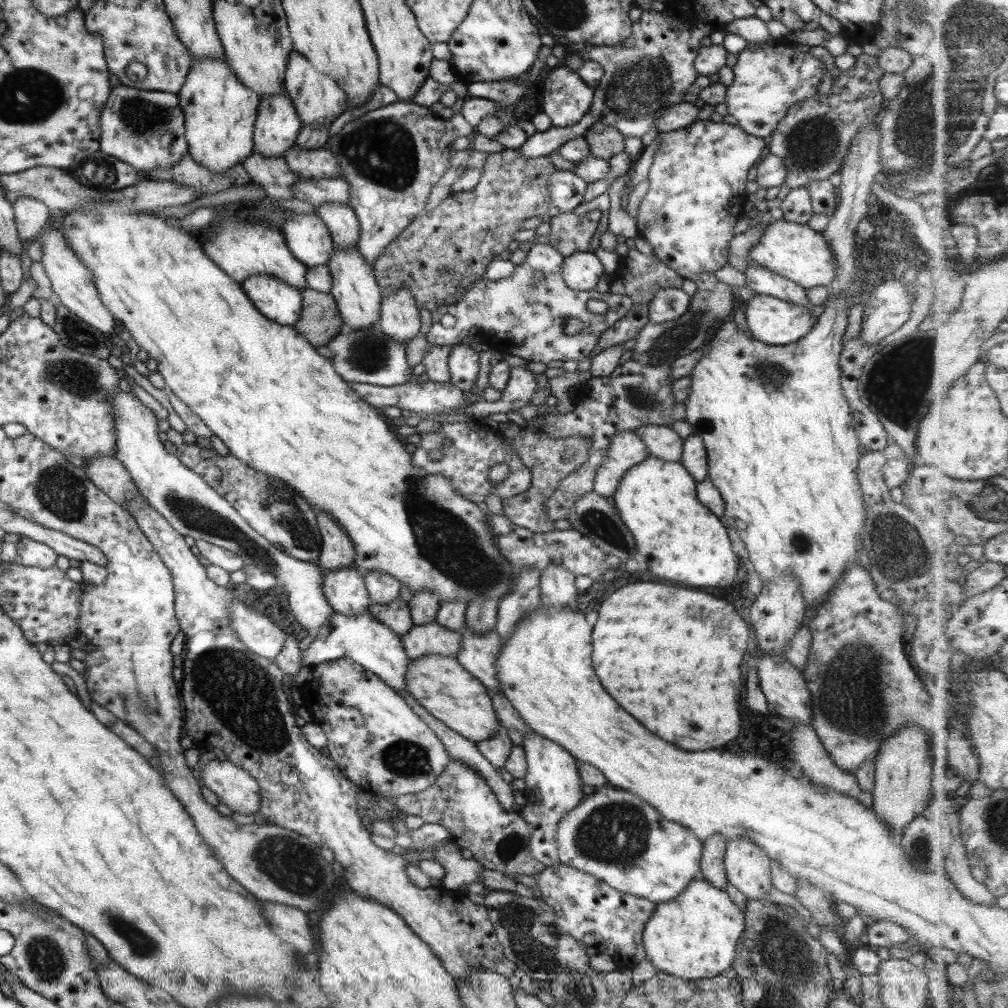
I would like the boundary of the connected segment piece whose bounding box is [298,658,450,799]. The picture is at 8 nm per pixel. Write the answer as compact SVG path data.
M339 658L321 662L311 668L312 679L298 689L304 695L304 702L314 722L327 736L330 759L343 774L359 789L377 796L392 798L406 794L416 794L428 789L450 763L448 751L436 733L426 724L416 711L390 688L378 675L366 670L350 659Z

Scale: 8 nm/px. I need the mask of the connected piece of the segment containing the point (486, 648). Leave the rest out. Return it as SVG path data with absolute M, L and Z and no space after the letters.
M465 626L461 631L462 648L457 661L477 678L489 691L501 692L496 658L503 651L503 640L496 630L486 634L476 634Z

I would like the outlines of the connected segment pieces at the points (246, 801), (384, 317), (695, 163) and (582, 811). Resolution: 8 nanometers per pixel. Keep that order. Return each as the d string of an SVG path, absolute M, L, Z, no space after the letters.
M212 760L200 767L202 782L217 794L219 802L230 806L234 813L255 815L260 811L261 798L258 782L228 760Z
M390 290L382 294L379 326L382 333L396 343L408 344L420 331L420 312L410 290Z
M700 119L690 126L660 133L660 146L655 151L649 170L649 189L641 201L637 220L638 237L644 239L665 266L682 278L714 272L729 264L729 249L734 226L748 209L746 183L748 170L767 153L767 140L748 134L738 125Z
M597 788L592 795L585 795L582 802L558 823L557 841L561 864L591 874L610 888L624 894L642 897L650 902L674 900L700 875L703 842L686 827L663 818L654 806L631 792L616 788Z

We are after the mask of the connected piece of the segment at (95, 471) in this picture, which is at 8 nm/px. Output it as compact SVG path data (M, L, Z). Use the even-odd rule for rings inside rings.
M101 456L86 460L87 477L108 498L120 506L127 508L127 502L135 496L141 496L138 487L133 483L131 474L126 467L114 456Z

